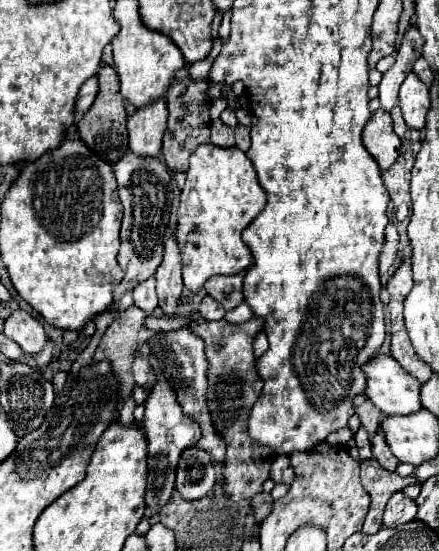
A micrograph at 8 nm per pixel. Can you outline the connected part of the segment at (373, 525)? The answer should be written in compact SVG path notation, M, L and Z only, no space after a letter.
M367 459L361 461L361 483L371 495L371 507L363 523L363 533L373 535L381 529L381 515L389 497L397 491L403 491L407 485L411 485L413 477L399 477L397 473L379 467L375 459Z

